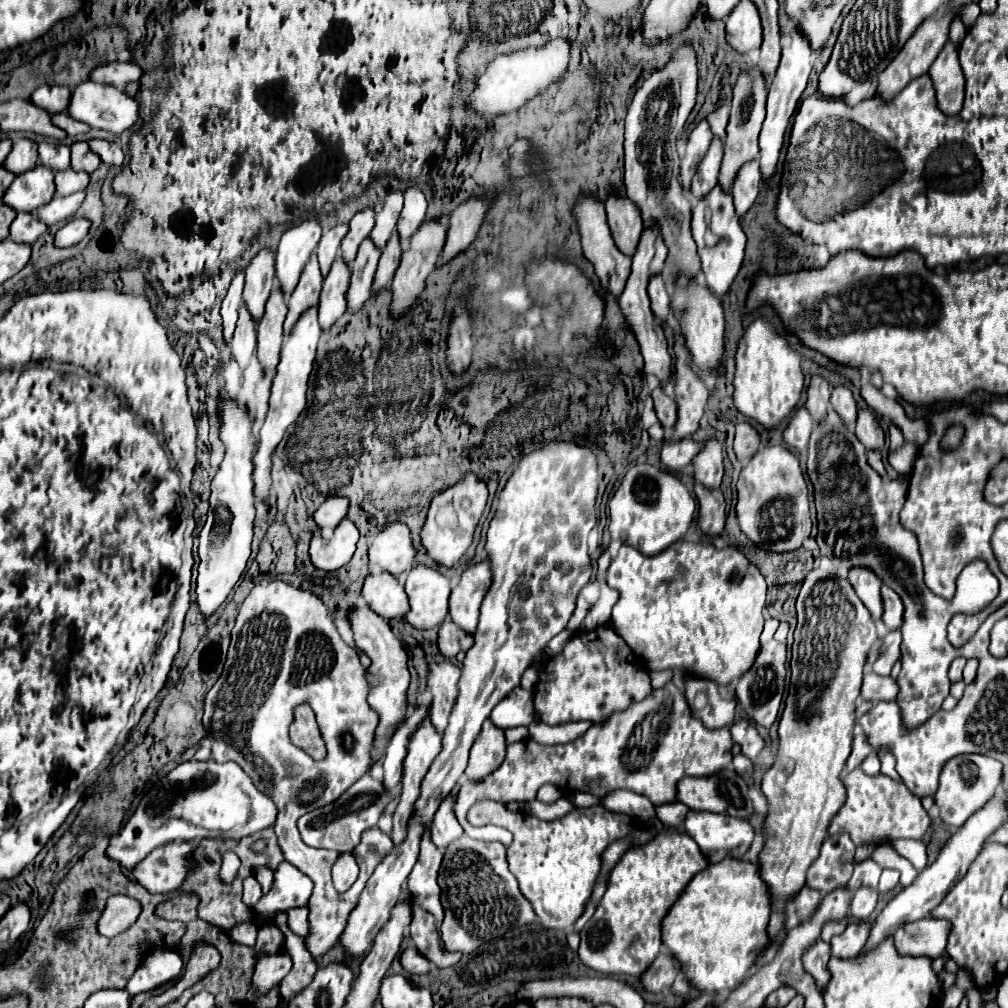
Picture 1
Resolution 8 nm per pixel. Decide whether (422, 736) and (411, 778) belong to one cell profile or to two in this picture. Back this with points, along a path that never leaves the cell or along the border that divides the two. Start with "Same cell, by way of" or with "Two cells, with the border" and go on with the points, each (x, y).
Same cell, by way of (411, 757)

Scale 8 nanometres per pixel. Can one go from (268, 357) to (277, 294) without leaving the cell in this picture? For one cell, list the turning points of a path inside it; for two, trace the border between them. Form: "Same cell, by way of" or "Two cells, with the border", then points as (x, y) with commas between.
Same cell, by way of (275, 326)

